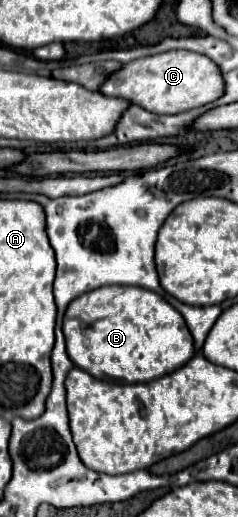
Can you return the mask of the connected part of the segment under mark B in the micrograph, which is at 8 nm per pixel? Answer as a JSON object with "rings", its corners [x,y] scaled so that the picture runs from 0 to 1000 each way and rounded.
{"rings":[[[437,551],[319,574],[269,605],[261,640],[303,702],[429,737],[639,737],[739,718],[815,683],[773,613],[664,567],[588,555]]]}

